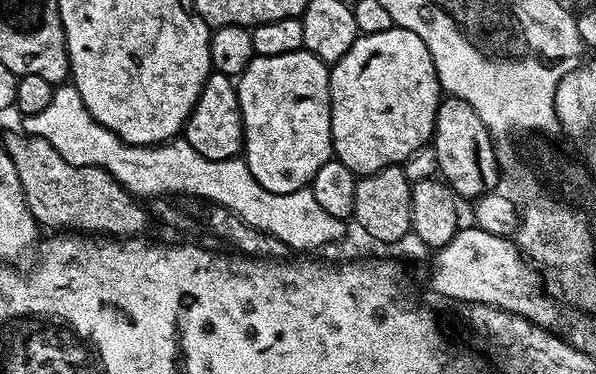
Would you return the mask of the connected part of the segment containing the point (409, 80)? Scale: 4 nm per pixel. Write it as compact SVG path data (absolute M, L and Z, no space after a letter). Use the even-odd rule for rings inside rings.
M394 25L383 33L371 33L370 35L358 34L356 41L347 49L347 53L337 63L332 64L329 72L329 100L331 101L331 133L333 134L333 154L335 158L347 169L351 169L353 174L360 177L370 175L384 167L404 164L414 152L420 147L426 146L432 140L433 130L435 129L435 117L437 116L437 107L443 98L443 88L437 74L435 73L435 61L423 41L415 32L407 27L398 27Z

